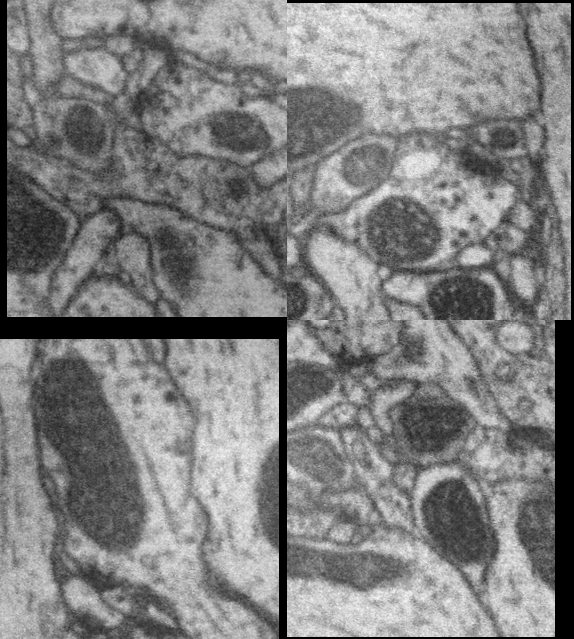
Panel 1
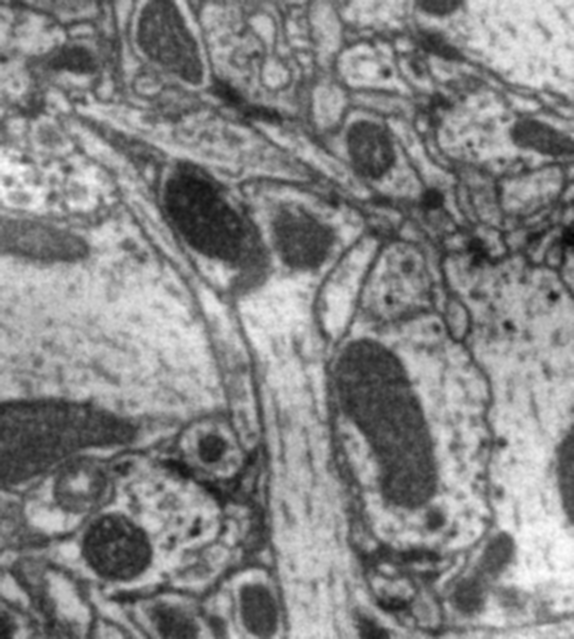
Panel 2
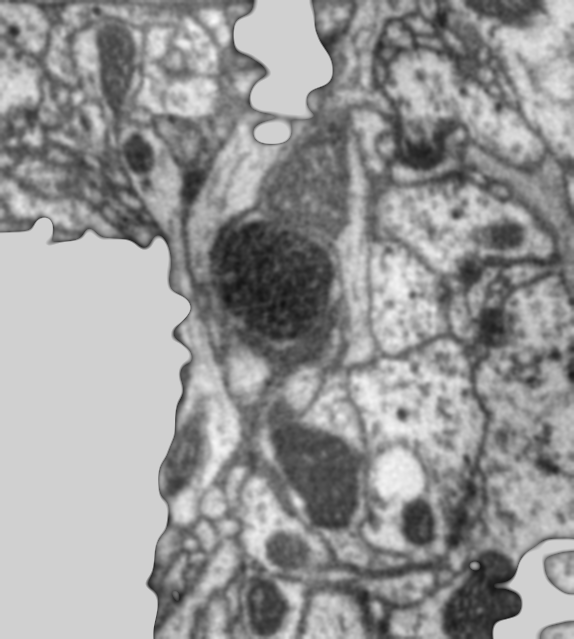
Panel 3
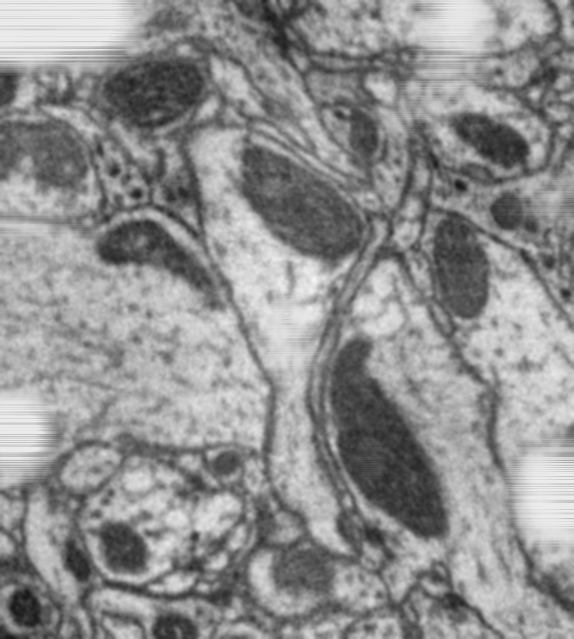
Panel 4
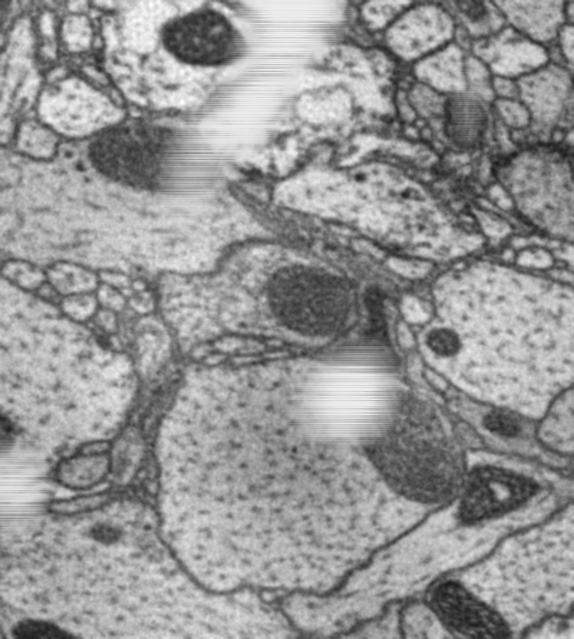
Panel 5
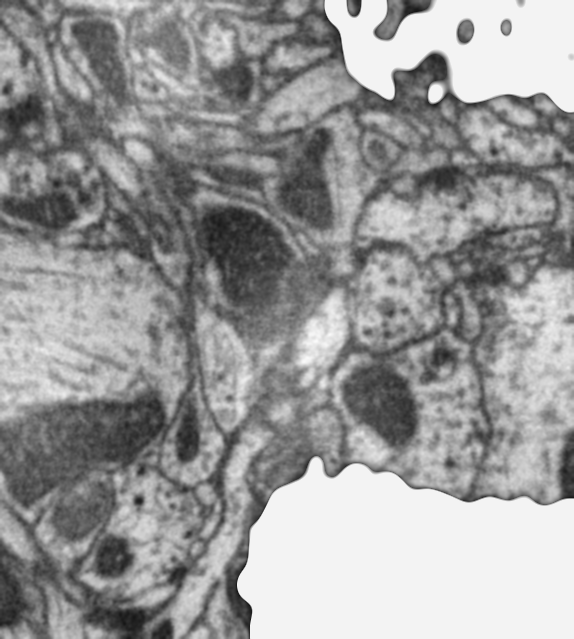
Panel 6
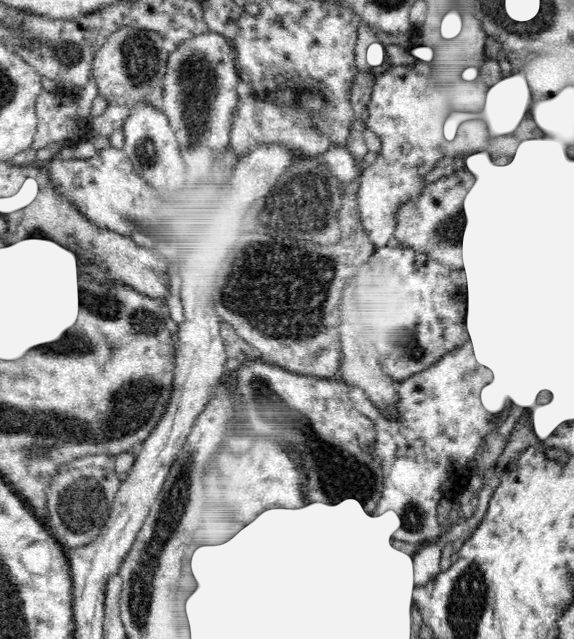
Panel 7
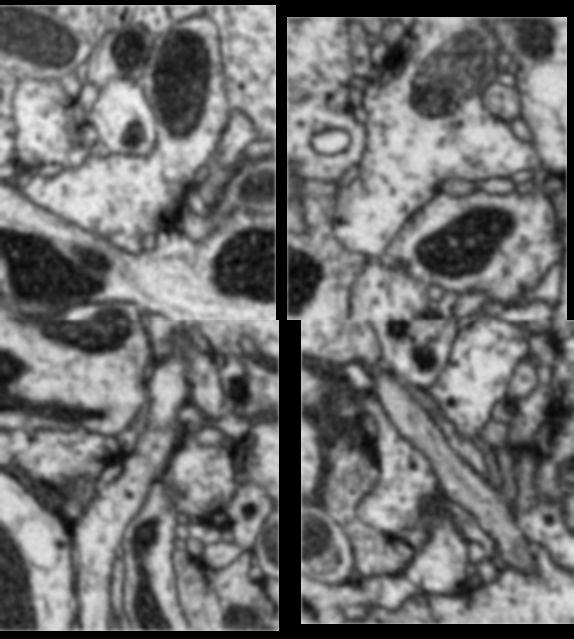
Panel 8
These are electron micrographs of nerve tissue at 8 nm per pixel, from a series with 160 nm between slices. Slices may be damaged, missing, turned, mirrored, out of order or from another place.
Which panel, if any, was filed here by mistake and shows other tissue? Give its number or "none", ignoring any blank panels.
5

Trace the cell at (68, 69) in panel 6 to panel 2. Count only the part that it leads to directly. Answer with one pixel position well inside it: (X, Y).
(232, 153)

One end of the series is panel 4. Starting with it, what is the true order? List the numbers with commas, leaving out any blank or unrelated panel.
4, 1, 2, 6, 3, 7, 8

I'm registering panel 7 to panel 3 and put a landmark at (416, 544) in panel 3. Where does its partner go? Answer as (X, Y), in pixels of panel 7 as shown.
(420, 531)

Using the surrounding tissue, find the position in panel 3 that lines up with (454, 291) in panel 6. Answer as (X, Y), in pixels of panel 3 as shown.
(450, 294)

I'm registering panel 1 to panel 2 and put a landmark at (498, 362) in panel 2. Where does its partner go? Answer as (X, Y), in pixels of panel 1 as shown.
(203, 381)

